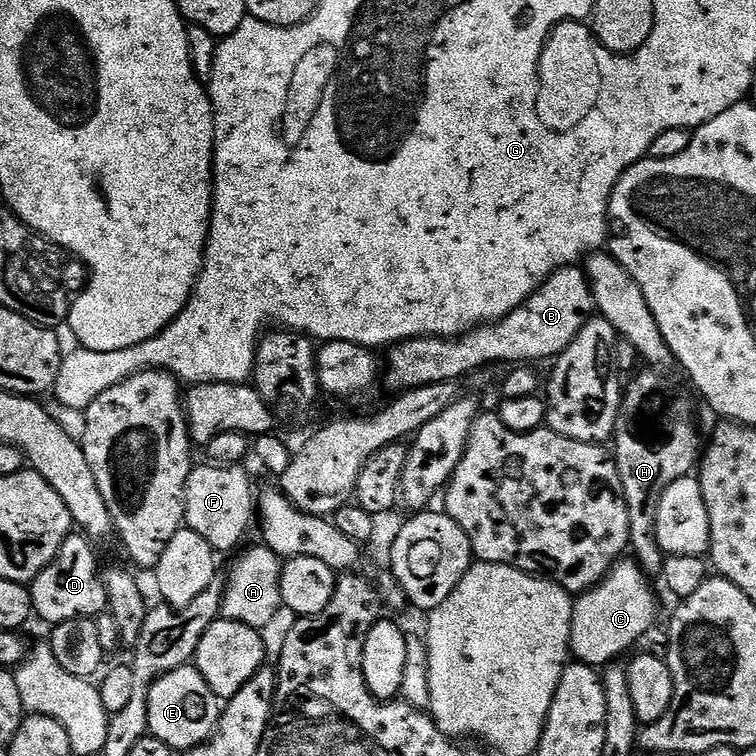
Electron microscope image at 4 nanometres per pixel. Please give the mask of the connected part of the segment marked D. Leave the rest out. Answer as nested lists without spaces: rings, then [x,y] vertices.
[[[83,534],[67,536],[56,557],[31,581],[32,606],[37,617],[55,626],[83,616],[96,618],[109,607],[102,567],[96,561],[93,541]]]

